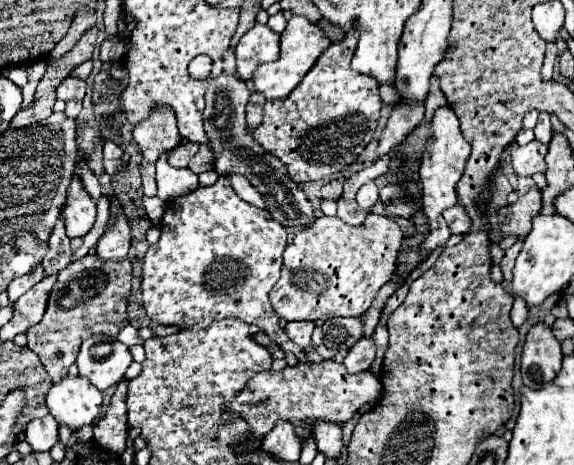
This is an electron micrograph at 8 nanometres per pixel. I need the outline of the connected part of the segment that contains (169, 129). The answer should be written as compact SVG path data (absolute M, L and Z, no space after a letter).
M155 109L149 119L141 121L137 129L133 129L133 139L141 147L141 177L143 177L143 193L147 197L157 195L155 185L155 161L165 149L175 147L181 141L177 131L177 121L171 109Z

